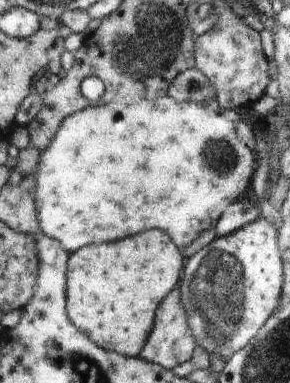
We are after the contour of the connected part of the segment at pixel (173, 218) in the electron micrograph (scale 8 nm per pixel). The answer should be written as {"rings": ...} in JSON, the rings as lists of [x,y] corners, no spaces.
{"rings":[[[170,96],[155,100],[123,101],[116,99],[104,105],[86,106],[84,110],[69,115],[61,123],[52,143],[46,146],[46,149],[43,149],[43,152],[39,155],[37,174],[35,175],[35,191],[37,220],[40,229],[47,236],[58,240],[70,254],[74,253],[76,249],[84,247],[84,245],[90,245],[90,243],[112,243],[112,241],[120,241],[124,237],[132,237],[140,231],[158,229],[158,227],[162,231],[166,231],[168,235],[174,235],[174,243],[178,243],[178,247],[184,247],[184,245],[192,243],[202,231],[215,229],[224,211],[234,203],[234,199],[238,199],[248,189],[248,185],[250,185],[248,181],[254,173],[254,155],[235,134],[235,122],[228,120],[209,105],[206,104],[206,107],[204,105],[182,102],[172,99]]]}

